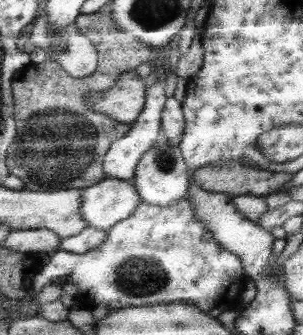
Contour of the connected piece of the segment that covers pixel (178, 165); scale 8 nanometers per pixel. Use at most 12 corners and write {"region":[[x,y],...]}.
{"region":[[158,140],[130,180],[140,202],[184,200],[190,170],[176,144]]}

